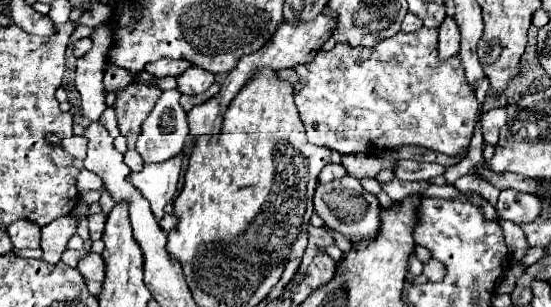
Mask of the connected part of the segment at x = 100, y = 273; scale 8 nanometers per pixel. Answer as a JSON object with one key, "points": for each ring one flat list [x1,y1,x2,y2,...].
{"points":[[90,253,86,259,82,259,78,263,78,269,84,273,86,279,92,279,92,281,104,281,104,275,106,275,106,265,104,265,104,259,102,255,98,253]]}

